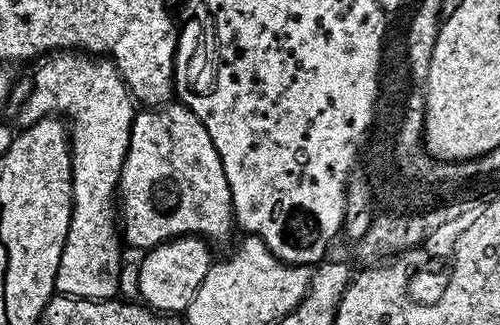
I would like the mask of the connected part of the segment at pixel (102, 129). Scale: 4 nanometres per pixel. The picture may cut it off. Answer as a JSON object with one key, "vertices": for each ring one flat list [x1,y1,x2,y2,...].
{"vertices":[[57,52,46,57,41,64,33,74,33,91,21,106,20,125,26,127,50,116,60,116,67,120,69,144,73,151,73,211,71,224,67,228,67,240,63,244,63,256,55,276,55,290,57,294,65,294,69,298,113,300,118,297,117,278,113,273,121,262,123,247,115,199,123,160,129,147,135,102,113,62,98,60,81,52]]}

